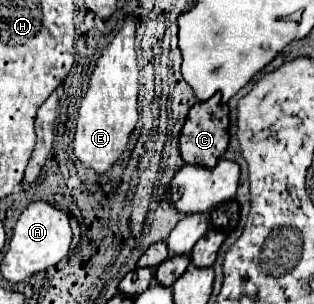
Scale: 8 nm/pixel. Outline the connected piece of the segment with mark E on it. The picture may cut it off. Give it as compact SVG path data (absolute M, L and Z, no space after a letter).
M128 17L124 21L124 27L102 51L90 75L88 91L78 107L74 153L86 167L92 167L96 173L106 173L114 165L114 161L120 159L122 151L126 149L128 137L138 121L138 63L134 51L134 35L136 19Z

